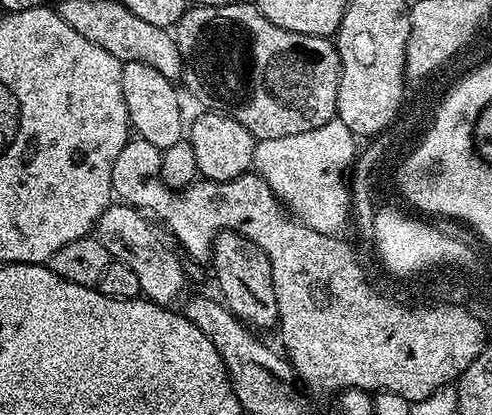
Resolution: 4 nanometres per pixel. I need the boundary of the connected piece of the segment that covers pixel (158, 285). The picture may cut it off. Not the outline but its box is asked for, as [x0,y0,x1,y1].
[95,204,187,308]

